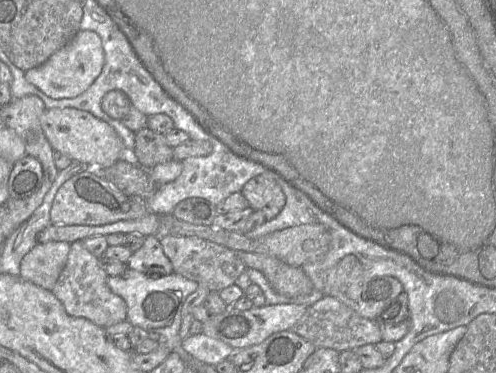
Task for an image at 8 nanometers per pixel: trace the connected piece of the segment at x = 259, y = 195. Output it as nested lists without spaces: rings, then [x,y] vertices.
[[[263,175],[248,180],[240,192],[249,206],[263,212],[267,220],[276,217],[286,203],[282,188],[272,178]]]

